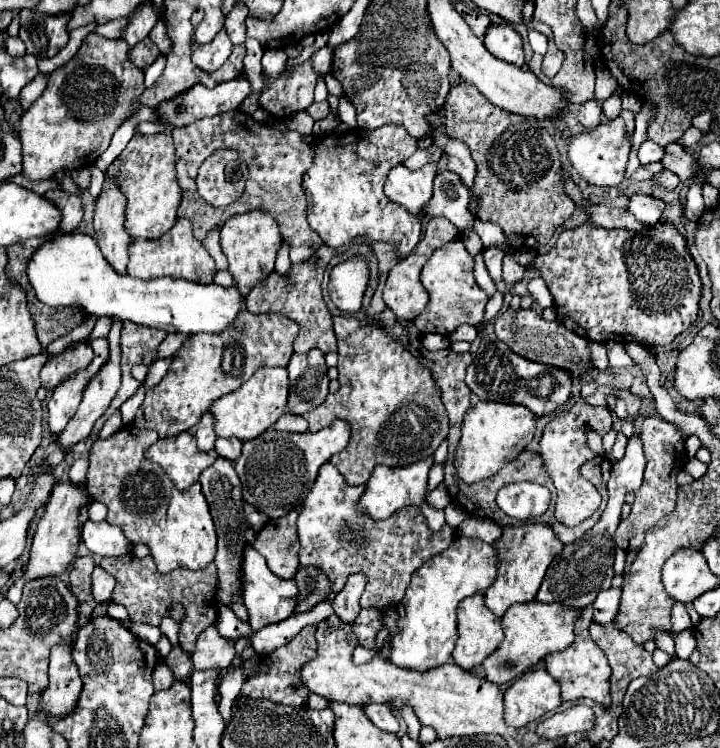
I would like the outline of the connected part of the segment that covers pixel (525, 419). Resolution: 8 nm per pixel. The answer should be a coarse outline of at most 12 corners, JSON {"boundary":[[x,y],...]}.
{"boundary":[[477,402],[463,420],[455,470],[497,474],[535,436],[529,408]]}

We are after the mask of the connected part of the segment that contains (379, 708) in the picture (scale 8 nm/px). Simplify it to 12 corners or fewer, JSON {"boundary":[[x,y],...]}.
{"boundary":[[369,704],[365,714],[381,730],[399,730],[387,704]]}

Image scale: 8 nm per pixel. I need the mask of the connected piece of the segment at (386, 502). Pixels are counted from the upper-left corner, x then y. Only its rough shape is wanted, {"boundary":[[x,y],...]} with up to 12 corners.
{"boundary":[[433,456],[377,466],[359,502],[375,520],[419,506],[439,532],[443,510],[427,504]]}

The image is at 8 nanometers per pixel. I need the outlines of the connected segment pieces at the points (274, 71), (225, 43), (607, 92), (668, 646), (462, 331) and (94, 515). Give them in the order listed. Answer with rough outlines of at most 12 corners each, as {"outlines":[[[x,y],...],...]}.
{"outlines":[[[267,48],[263,54],[263,72],[277,78],[289,56],[285,50]],[[223,28],[209,44],[193,45],[192,62],[217,70],[233,44]],[[603,66],[597,68],[595,98],[607,100],[617,90],[617,80]],[[657,632],[655,644],[675,656],[675,644],[667,632]],[[461,326],[451,340],[473,342],[477,338],[475,326]],[[101,502],[89,506],[89,518],[101,522],[107,516],[107,506]]]}

